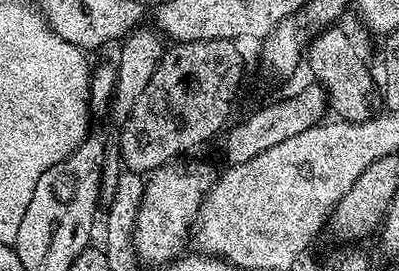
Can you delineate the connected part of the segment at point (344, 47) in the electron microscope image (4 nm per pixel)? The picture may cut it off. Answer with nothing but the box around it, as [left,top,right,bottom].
[307,26,383,122]

